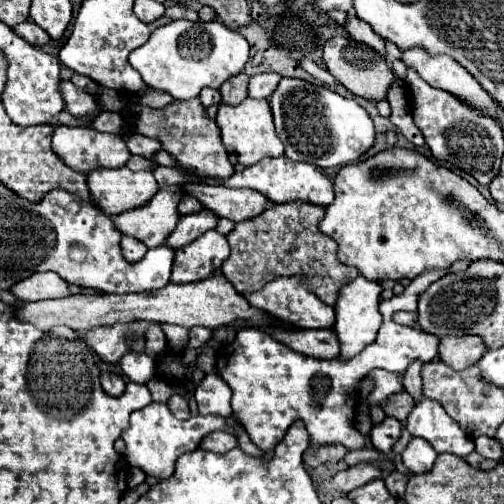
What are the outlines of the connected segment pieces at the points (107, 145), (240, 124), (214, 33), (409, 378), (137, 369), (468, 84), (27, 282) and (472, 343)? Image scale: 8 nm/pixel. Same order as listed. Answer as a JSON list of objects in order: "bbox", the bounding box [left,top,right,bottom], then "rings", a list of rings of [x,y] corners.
[{"bbox":[51,125,131,173],"rings":[[[67,125],[55,127],[51,149],[55,151],[55,155],[59,159],[63,159],[63,163],[67,167],[71,167],[73,171],[79,171],[79,173],[89,173],[89,171],[101,169],[101,167],[123,167],[127,163],[127,159],[131,157],[121,135],[101,133],[91,127],[67,127]]]},{"bbox":[215,97,283,167],"rings":[[[247,97],[243,103],[235,107],[221,103],[215,121],[221,129],[221,137],[223,137],[223,145],[227,153],[233,153],[241,165],[247,167],[247,165],[257,163],[263,157],[281,157],[283,155],[283,143],[277,139],[267,99],[255,101]]]},{"bbox":[129,21,249,99],"rings":[[[171,21],[157,27],[149,41],[129,55],[129,63],[143,81],[157,91],[165,91],[175,99],[197,97],[203,87],[219,89],[223,81],[239,75],[249,59],[249,43],[239,31],[225,27],[221,21]]]},{"bbox":[403,359,423,401],"rings":[[[415,359],[407,371],[403,373],[403,385],[405,385],[405,391],[415,399],[419,401],[421,399],[421,367],[423,363],[419,359]]]},{"bbox":[119,351,155,383],"rings":[[[127,351],[127,355],[121,359],[119,365],[121,371],[129,377],[129,381],[135,383],[147,383],[155,373],[155,361],[149,355],[137,351]]]},{"bbox":[403,47,497,117],"rings":[[[411,47],[403,53],[403,61],[409,67],[415,67],[419,75],[433,87],[445,89],[465,103],[487,111],[489,115],[497,117],[497,109],[493,105],[491,95],[477,83],[477,79],[463,67],[459,65],[453,57],[449,55],[429,55],[423,47]]]},{"bbox":[9,273,71,301],"rings":[[[35,273],[9,289],[19,301],[39,301],[39,299],[57,299],[71,295],[67,289],[67,281],[63,281],[57,273]]]},{"bbox":[439,335,487,369],"rings":[[[445,335],[439,339],[439,359],[453,369],[465,369],[473,365],[483,351],[487,351],[487,347],[483,347],[483,341],[475,335]]]}]

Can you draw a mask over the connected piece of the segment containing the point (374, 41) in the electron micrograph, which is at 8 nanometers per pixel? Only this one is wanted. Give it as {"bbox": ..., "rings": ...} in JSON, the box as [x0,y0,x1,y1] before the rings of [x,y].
{"bbox":[345,19,385,55],"rings":[[[349,19],[347,25],[345,25],[345,29],[347,29],[347,33],[351,35],[351,39],[355,39],[355,41],[359,41],[359,43],[365,43],[367,47],[371,47],[371,49],[373,49],[375,53],[379,53],[379,55],[385,55],[385,43],[383,43],[383,39],[377,37],[375,31],[371,31],[367,23]]]}

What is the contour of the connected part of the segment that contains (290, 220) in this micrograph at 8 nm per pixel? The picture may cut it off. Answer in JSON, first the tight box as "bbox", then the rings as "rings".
{"bbox":[223,203,359,305],"rings":[[[287,203],[273,205],[253,219],[235,223],[235,229],[227,235],[231,255],[223,261],[223,275],[239,293],[259,291],[265,283],[281,275],[301,275],[309,279],[307,285],[315,295],[321,295],[325,303],[333,305],[339,287],[355,279],[359,271],[337,259],[337,243],[319,231],[319,221],[323,215],[323,207],[311,207],[309,203]]]}

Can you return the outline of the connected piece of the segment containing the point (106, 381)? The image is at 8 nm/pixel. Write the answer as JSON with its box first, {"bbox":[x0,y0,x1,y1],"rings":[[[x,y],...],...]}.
{"bbox":[101,371,125,397],"rings":[[[103,371],[101,373],[101,385],[103,385],[105,393],[111,395],[111,397],[121,397],[123,391],[125,391],[125,381],[115,371]]]}

